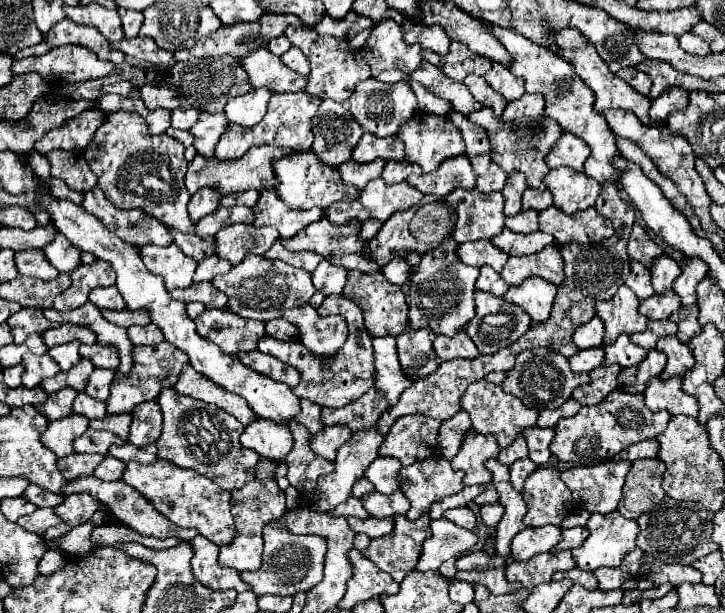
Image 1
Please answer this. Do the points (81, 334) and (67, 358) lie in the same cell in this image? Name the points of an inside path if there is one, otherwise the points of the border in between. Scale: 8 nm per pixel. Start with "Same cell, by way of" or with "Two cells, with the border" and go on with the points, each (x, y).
Two cells, with the border (48, 350), (55, 349), (57, 346), (62, 346), (63, 344), (68, 344), (72, 341), (79, 341), (80, 343)

